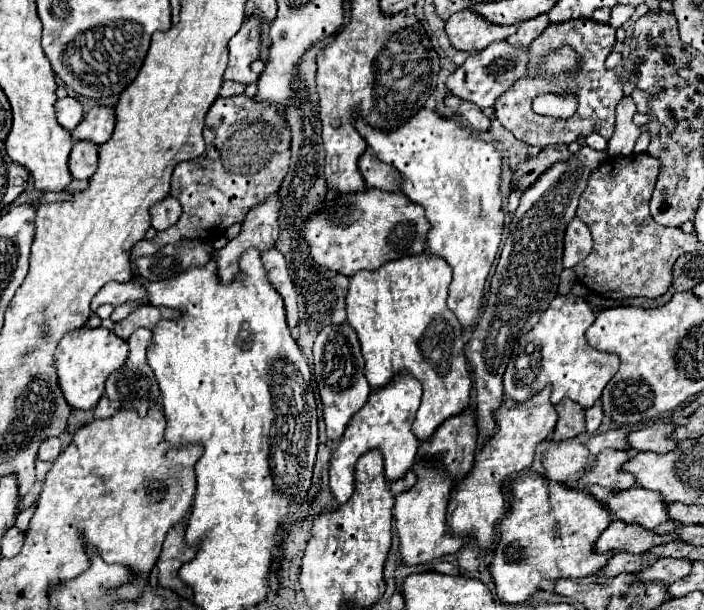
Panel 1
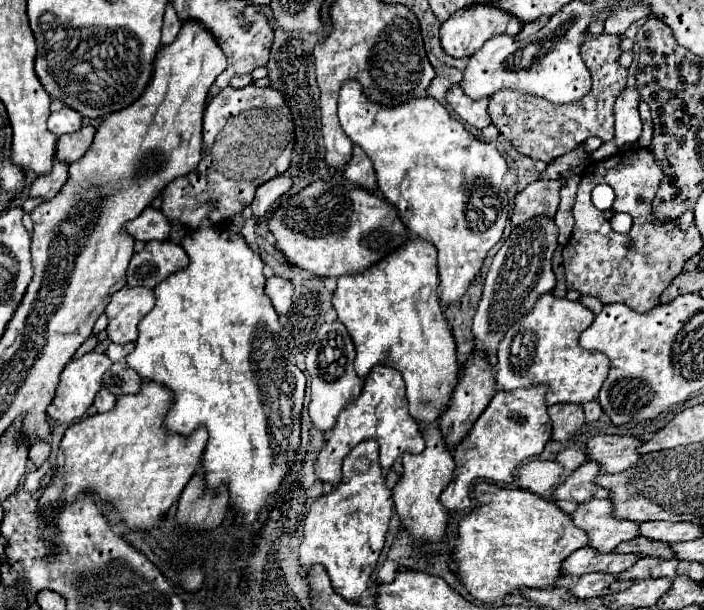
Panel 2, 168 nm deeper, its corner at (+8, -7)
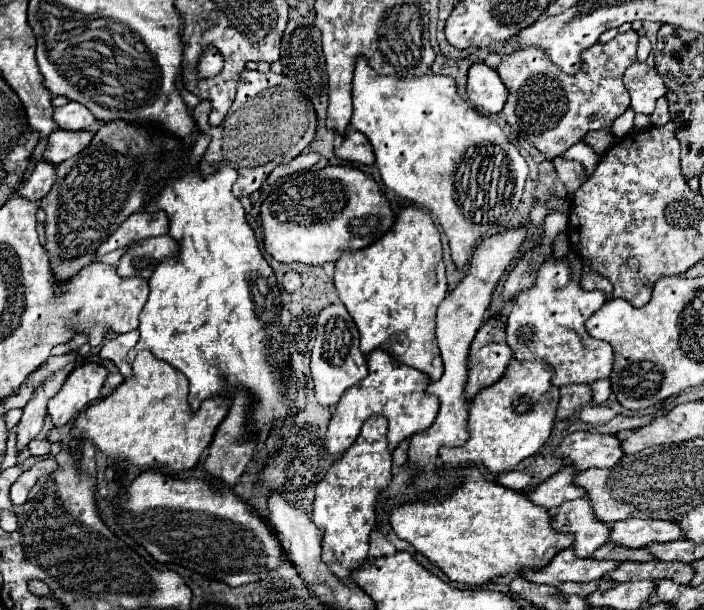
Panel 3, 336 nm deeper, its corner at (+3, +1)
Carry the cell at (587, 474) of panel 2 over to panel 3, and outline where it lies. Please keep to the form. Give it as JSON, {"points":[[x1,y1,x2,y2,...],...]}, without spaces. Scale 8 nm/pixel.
{"points":[[565,466,563,470,559,470,557,474,553,474,551,478,547,478,545,482,541,482,539,486,535,486,527,496,529,500,533,500,533,504,541,506,541,508,557,508,567,500,577,500,585,496,585,490,573,486,573,476,577,472,569,466]]}

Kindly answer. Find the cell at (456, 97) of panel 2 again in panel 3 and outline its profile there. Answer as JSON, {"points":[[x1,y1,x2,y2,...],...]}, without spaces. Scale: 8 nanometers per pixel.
{"points":[[475,62,469,68,467,96,477,110,485,114,499,114,507,102,507,88,495,68,485,62]]}

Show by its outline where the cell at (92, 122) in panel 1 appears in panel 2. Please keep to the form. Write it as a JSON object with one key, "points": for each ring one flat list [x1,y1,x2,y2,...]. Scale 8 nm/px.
{"points":[[82,126,80,130,76,130,72,134,60,136,58,146,56,146,56,150,58,150,56,158,62,162,68,162,68,164,80,160,88,152,88,148,94,140,94,132,96,132,94,126]]}

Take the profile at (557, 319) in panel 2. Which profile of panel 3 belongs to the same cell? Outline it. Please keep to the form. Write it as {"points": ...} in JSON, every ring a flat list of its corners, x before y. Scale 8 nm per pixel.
{"points":[[549,256,537,270,533,286,515,298,513,310,507,318,507,344,517,360,545,360,555,368,555,386,565,384,593,384,599,378,609,378,613,368,613,348,607,342,595,340,585,330,585,320,595,314,605,302,601,290,583,290,579,280,571,280,571,264,567,258]]}

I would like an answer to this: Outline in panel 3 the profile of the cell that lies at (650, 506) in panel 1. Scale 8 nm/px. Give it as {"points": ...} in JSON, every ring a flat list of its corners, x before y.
{"points":[[585,498,561,504,557,508,557,514,553,512,551,526,557,532,575,536,573,550,577,558,591,556,597,548,601,548,601,544,607,542,607,536,609,536,609,526,603,522,597,522,597,518,593,516,591,504]]}

